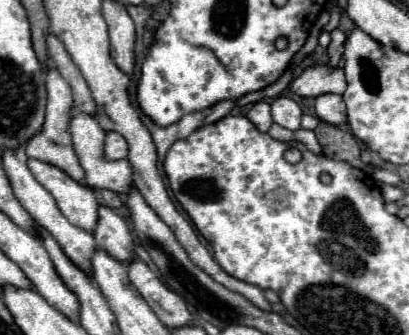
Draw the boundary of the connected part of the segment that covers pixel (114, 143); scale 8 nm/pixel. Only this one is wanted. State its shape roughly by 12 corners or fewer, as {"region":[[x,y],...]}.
{"region":[[106,133],[106,161],[126,159],[128,145],[120,133]]}

